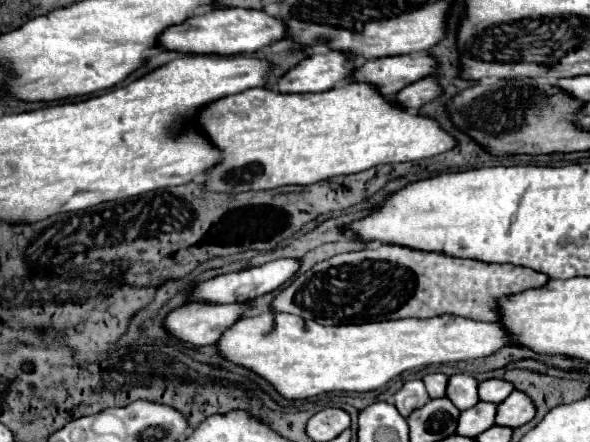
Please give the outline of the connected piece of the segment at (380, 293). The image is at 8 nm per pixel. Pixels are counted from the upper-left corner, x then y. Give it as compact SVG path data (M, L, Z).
M379 244L375 248L365 248L359 252L347 252L333 256L329 260L317 262L311 270L301 272L287 288L283 288L271 302L271 312L287 312L301 316L305 320L315 320L323 326L335 324L357 324L357 322L381 322L399 318L431 318L431 316L463 316L479 322L499 320L495 304L501 296L523 292L527 288L541 288L549 276L535 272L531 268L513 264L485 264L477 260L449 258L433 252L409 250L393 244Z

